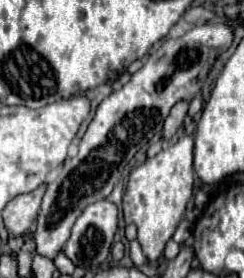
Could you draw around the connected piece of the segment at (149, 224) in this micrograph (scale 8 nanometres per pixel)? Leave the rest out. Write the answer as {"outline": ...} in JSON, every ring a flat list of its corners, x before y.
{"outline":[[184,135,176,143,162,149,158,155,146,159,130,173,128,187,124,193,124,221,136,223,138,241,142,245,144,255,150,261,156,261,164,253,164,245,172,237,176,225,180,223,186,211,186,203,192,197,194,189,192,149,194,149,194,137]]}

